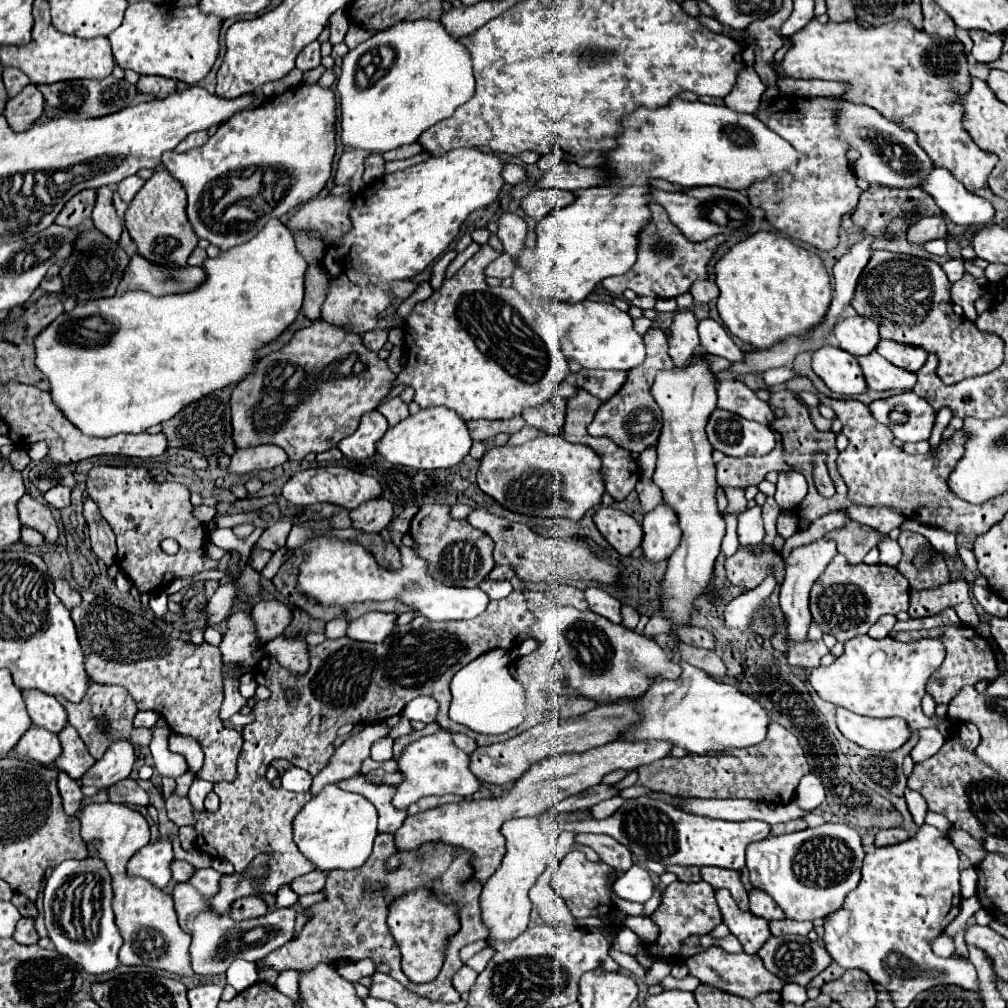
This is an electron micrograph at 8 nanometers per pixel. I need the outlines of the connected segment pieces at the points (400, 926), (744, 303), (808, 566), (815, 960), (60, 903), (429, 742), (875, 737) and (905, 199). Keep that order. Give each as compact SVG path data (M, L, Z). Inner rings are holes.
M419 889L395 899L389 905L387 925L395 937L395 943L401 949L401 955L403 955L401 963L403 963L405 975L415 983L433 981L443 965L443 949L445 949L447 937L457 933L459 929L457 911L451 905L439 903L433 895L429 895L427 889L423 891Z
M757 231L745 241L735 243L715 265L715 283L719 287L719 299L717 309L727 325L727 329L749 343L755 349L765 349L775 345L777 341L791 337L791 335L803 335L807 329L817 325L823 315L827 313L827 307L831 303L831 279L825 269L825 263L817 253L811 249L805 249L785 235L777 231Z
M817 539L811 545L805 547L797 547L791 551L789 559L785 561L785 581L781 585L781 593L779 593L779 605L781 605L781 613L785 615L787 621L787 635L789 641L793 643L803 643L811 625L811 613L809 613L809 591L811 585L815 583L815 579L825 571L825 567L829 565L829 561L833 559L833 555L837 555L835 543L833 541L825 541L825 539Z
M803 935L769 937L757 955L773 975L803 987L831 963L829 953Z
M85 857L85 859L67 859L59 863L45 887L45 899L43 899L43 915L45 915L45 927L49 931L49 939L53 941L55 949L73 959L77 965L81 965L87 973L101 975L107 971L113 971L119 961L117 961L117 951L123 943L119 927L115 925L115 915L111 909L113 903L113 889L111 889L111 875L103 863L103 859L95 857ZM85 889L95 889L91 897L93 905L93 919L87 925L83 917L83 899L85 899Z
M437 731L433 735L421 737L413 743L409 743L401 755L395 759L399 771L403 773L403 781L397 787L397 793L393 797L395 807L407 809L411 803L415 803L421 797L427 795L463 795L471 797L479 789L477 777L469 771L469 755L453 745L453 739L449 731Z
M837 707L837 727L853 743L873 751L895 751L909 739L909 727L901 717L873 719Z
M871 185L869 189L865 189L861 193L859 205L851 213L851 221L855 225L859 225L863 229L863 233L879 235L887 229L887 225L893 219L901 217L901 219L909 219L909 223L917 223L917 219L921 219L921 217L937 217L937 215L943 215L943 213L939 211L935 199L925 195L925 191L921 191L921 187L915 187L915 189L887 189L887 187Z

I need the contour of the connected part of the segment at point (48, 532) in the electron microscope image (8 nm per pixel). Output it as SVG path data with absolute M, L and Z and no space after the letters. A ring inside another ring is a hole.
M27 493L19 499L17 503L17 509L19 509L19 519L23 525L29 525L33 529L37 529L39 533L43 533L45 541L47 543L55 543L57 541L57 535L59 535L59 529L57 529L57 523L51 515L51 509L37 503L35 499L31 499Z

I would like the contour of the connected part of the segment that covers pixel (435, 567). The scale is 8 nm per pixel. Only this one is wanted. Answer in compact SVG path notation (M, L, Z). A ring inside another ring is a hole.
M421 505L411 519L411 537L419 543L417 553L427 559L429 573L451 587L477 587L493 569L493 541L483 531L471 527L465 519L453 519L449 505Z

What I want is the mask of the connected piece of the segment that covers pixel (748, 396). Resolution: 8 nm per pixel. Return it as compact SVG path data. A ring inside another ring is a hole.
M725 381L721 387L717 387L717 407L727 409L735 415L741 415L745 419L771 425L775 415L771 407L761 401L745 383L741 381Z

